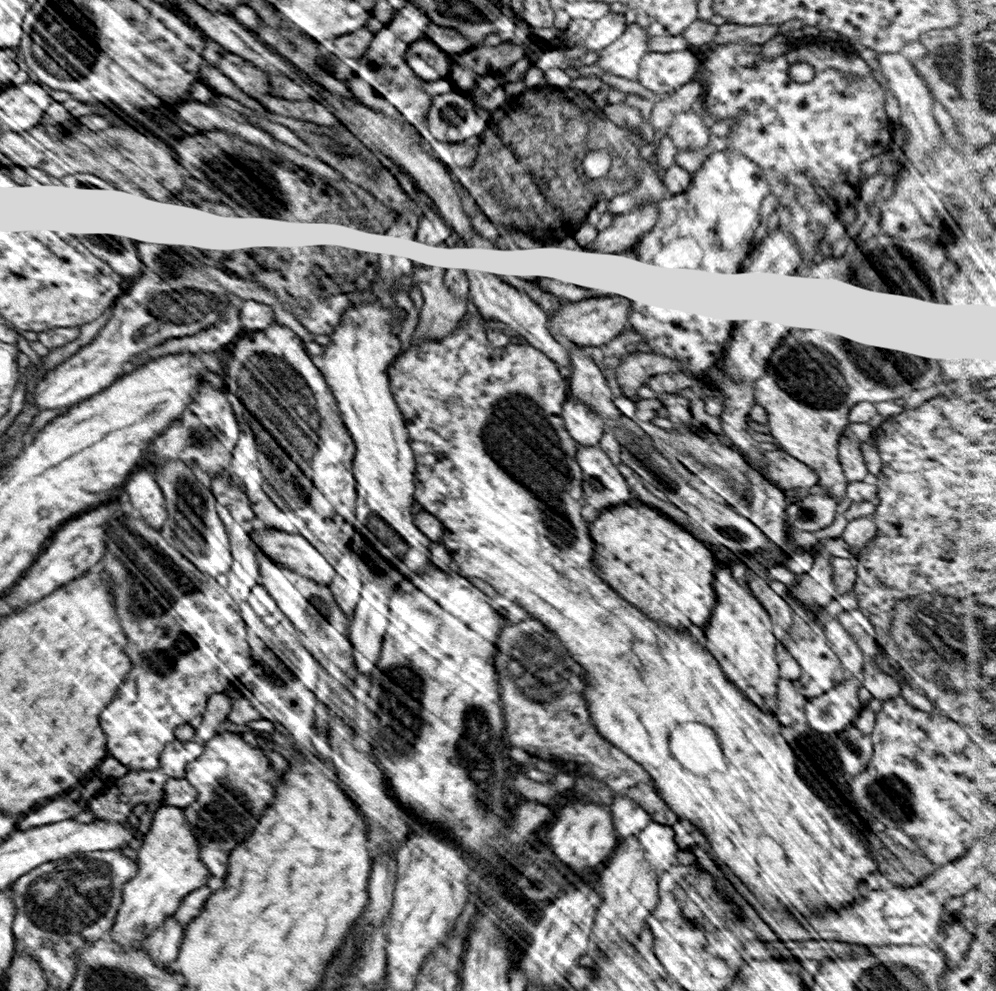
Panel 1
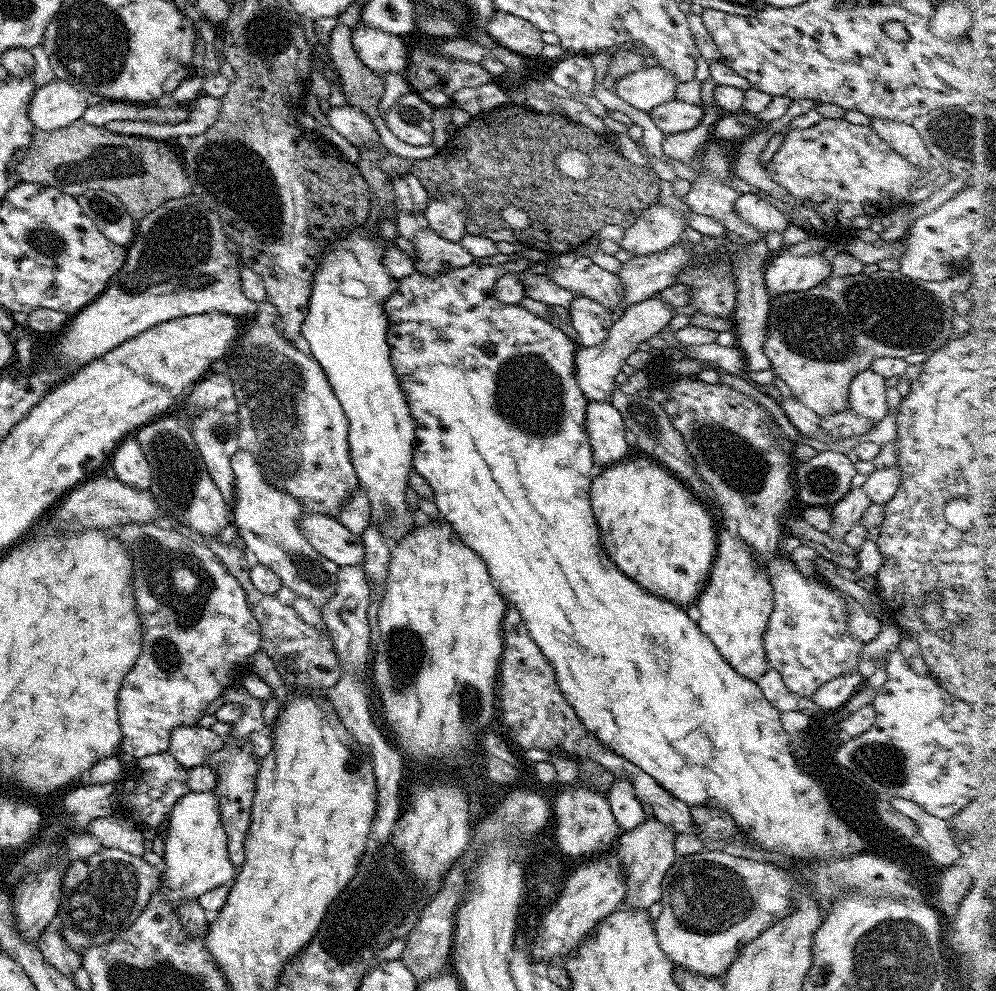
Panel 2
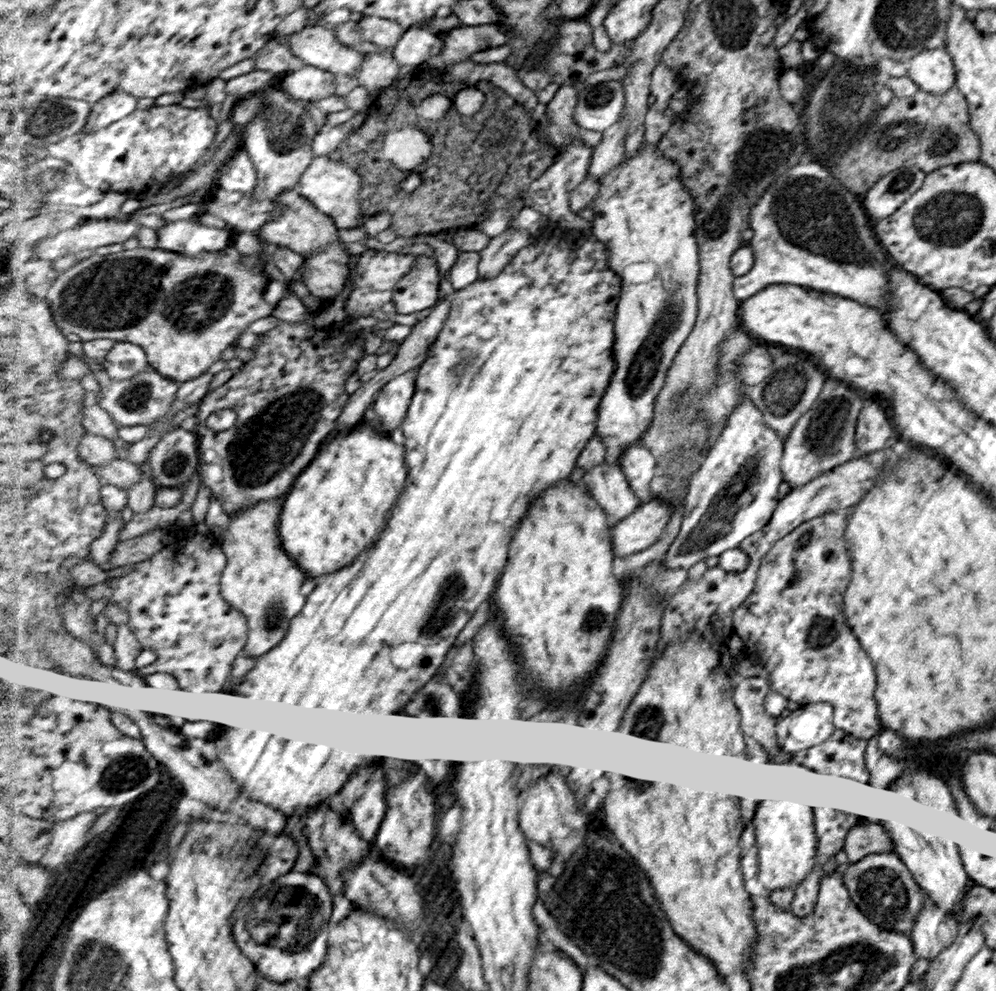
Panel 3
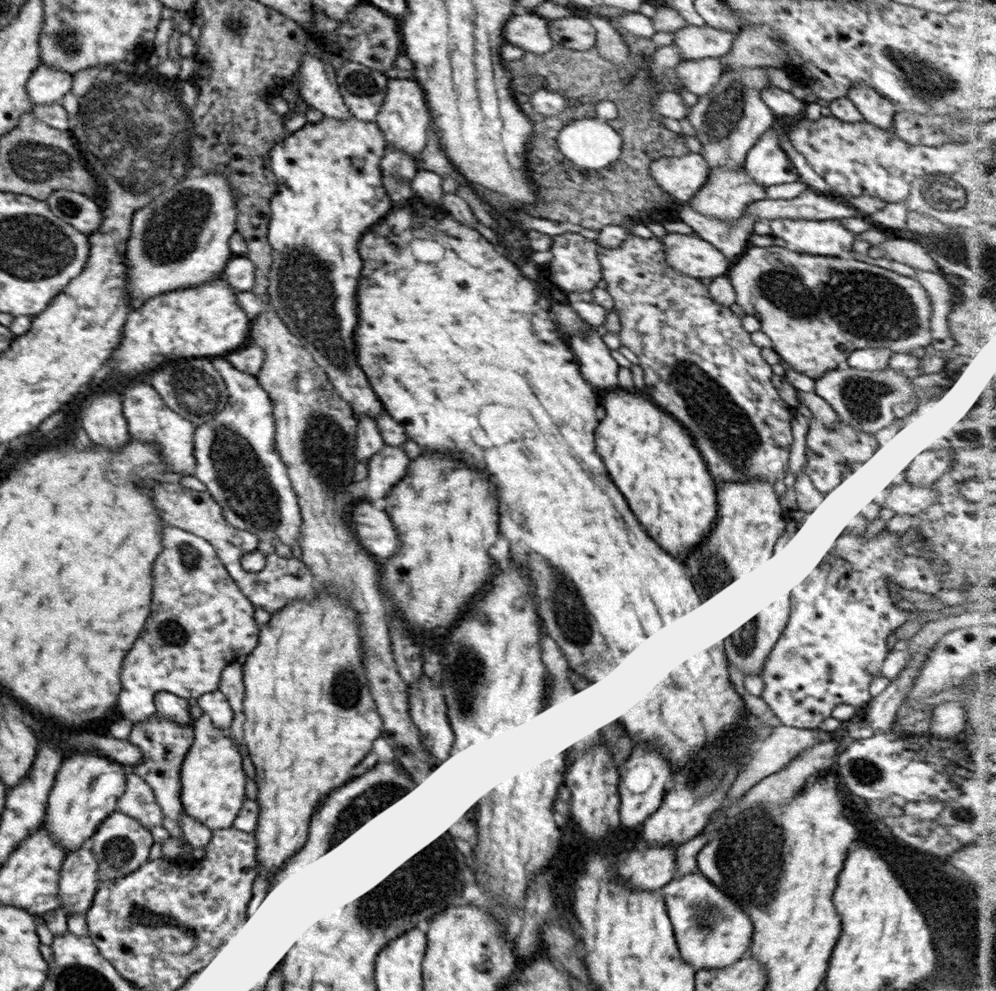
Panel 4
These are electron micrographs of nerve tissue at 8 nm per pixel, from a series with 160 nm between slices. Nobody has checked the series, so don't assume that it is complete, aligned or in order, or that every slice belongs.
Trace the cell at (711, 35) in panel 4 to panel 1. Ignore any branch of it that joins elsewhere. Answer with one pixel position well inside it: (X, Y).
(624, 56)

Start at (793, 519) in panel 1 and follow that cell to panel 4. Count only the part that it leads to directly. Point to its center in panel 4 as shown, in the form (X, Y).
(829, 454)

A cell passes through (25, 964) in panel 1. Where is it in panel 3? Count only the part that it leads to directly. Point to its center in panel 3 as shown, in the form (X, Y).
(932, 931)

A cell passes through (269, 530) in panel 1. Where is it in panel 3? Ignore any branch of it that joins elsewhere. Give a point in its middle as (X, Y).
(643, 528)

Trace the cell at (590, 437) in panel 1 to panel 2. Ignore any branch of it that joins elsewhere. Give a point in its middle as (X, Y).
(596, 369)

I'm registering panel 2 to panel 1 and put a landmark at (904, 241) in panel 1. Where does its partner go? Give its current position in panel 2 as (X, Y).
(915, 279)

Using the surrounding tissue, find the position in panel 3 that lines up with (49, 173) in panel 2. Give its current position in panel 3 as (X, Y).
(951, 150)

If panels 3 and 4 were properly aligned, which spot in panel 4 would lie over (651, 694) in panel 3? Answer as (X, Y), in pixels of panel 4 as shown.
(336, 680)

